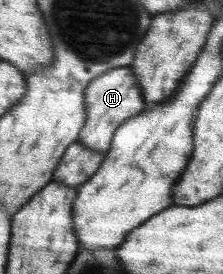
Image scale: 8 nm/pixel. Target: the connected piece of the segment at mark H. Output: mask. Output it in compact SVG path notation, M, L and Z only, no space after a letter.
M118 67L106 71L94 79L85 91L87 102L87 122L79 136L77 143L94 149L98 153L105 154L112 147L113 137L121 124L134 116L138 116L146 106L146 98L142 95L142 88L138 87L138 79L134 75L134 69Z

